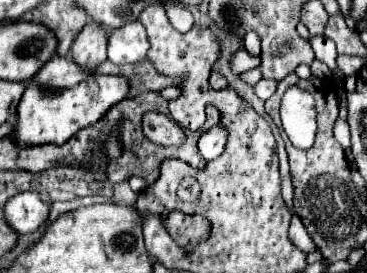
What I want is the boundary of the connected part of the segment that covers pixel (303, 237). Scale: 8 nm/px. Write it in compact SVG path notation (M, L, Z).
M293 215L293 221L291 221L288 236L289 239L293 239L293 243L295 243L295 245L299 245L299 247L301 247L301 251L305 251L305 253L309 253L309 251L313 251L313 249L315 249L315 243L311 241L309 233L305 231L305 227L303 227L301 219L299 219L299 217L295 217L295 215Z

